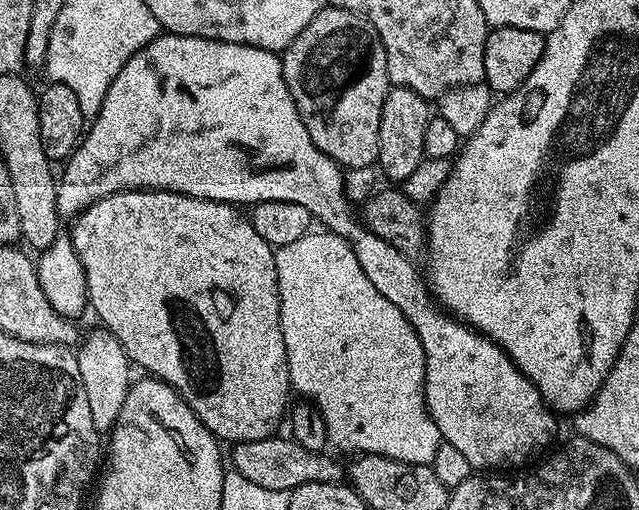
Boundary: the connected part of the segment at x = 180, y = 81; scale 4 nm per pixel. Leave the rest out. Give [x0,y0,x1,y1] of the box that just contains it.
[56,32,557,470]

